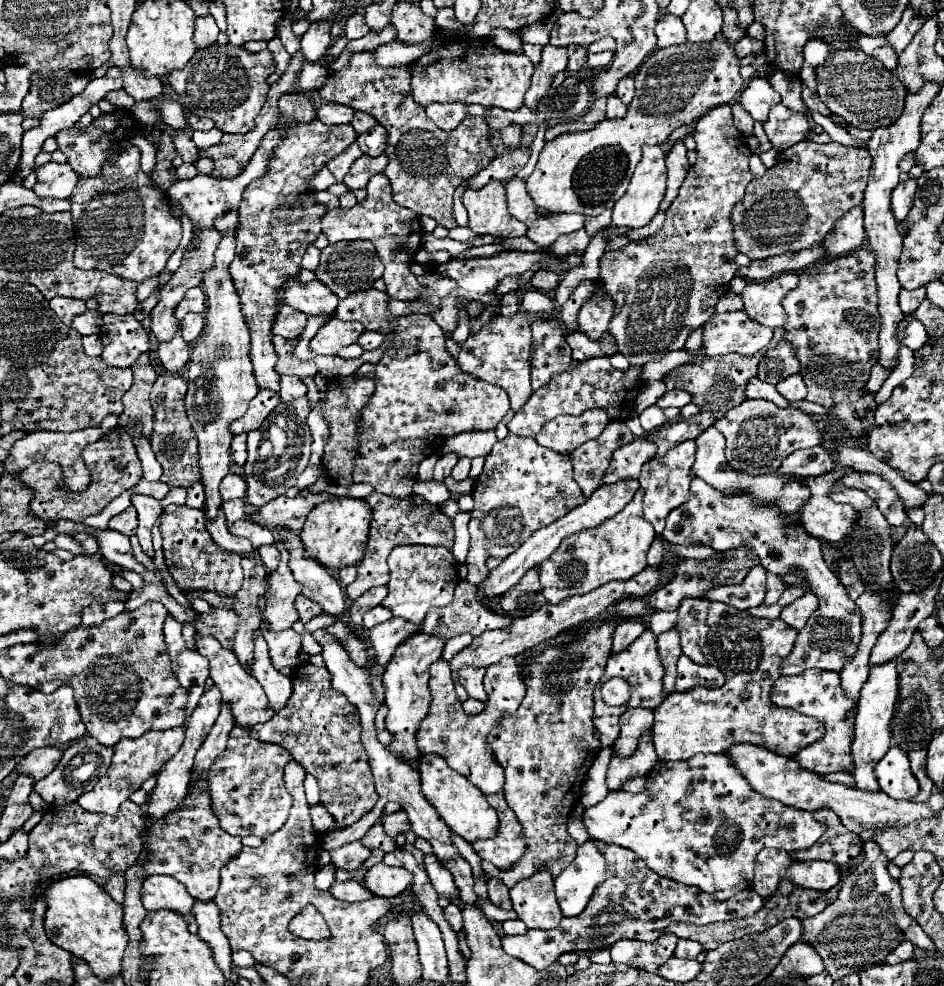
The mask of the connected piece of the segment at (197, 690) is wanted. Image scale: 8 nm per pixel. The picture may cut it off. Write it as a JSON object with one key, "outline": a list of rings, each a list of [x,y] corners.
{"outline":[[[171,615],[167,617],[163,631],[165,631],[165,641],[167,641],[167,651],[173,661],[173,671],[179,683],[189,691],[187,713],[193,713],[193,709],[197,707],[203,695],[205,679],[209,675],[209,661],[203,655],[187,649],[185,639],[181,635],[181,623],[175,621]]]}

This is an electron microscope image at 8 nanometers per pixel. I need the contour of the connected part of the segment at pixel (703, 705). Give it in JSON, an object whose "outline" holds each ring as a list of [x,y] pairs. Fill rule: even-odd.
{"outline":[[[693,597],[681,601],[677,615],[675,629],[681,637],[683,653],[695,663],[721,669],[725,685],[719,689],[673,692],[655,709],[651,733],[661,761],[689,759],[699,753],[723,753],[733,743],[753,743],[777,755],[793,757],[823,735],[823,725],[817,719],[777,707],[769,697],[773,683],[781,677],[781,665],[793,649],[797,629],[791,629],[783,619],[757,619],[733,605]]]}

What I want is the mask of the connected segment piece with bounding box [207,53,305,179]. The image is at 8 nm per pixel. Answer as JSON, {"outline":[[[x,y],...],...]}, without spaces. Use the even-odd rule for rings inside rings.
{"outline":[[[299,53],[295,59],[291,59],[291,63],[289,63],[289,67],[287,67],[287,71],[283,73],[283,77],[269,89],[269,95],[267,95],[267,101],[265,101],[265,105],[263,105],[263,109],[261,109],[261,113],[255,119],[255,127],[249,131],[249,133],[245,133],[245,135],[231,135],[231,133],[227,133],[227,135],[223,135],[223,141],[217,145],[217,149],[211,149],[207,155],[211,155],[213,157],[213,161],[215,161],[215,171],[213,171],[213,177],[221,177],[221,179],[231,179],[231,177],[237,177],[243,169],[245,169],[245,165],[247,165],[247,161],[251,159],[251,155],[255,153],[255,149],[259,147],[259,141],[261,141],[261,137],[267,133],[267,129],[271,127],[271,125],[275,125],[275,121],[277,121],[277,115],[275,115],[275,111],[277,111],[277,101],[279,101],[279,97],[283,95],[283,93],[287,93],[289,89],[291,89],[291,85],[297,81],[297,75],[299,75],[299,71],[301,71],[301,67],[303,67],[303,55]]]}

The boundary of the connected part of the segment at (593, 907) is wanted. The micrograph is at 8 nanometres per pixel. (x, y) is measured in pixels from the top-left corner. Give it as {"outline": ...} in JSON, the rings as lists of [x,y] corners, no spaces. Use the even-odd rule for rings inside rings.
{"outline":[[[599,843],[601,853],[607,857],[607,881],[597,887],[585,911],[577,917],[565,917],[561,927],[551,931],[527,931],[523,935],[501,935],[501,947],[507,955],[525,961],[535,969],[545,969],[565,951],[593,951],[609,949],[619,939],[639,939],[655,941],[659,933],[671,923],[693,923],[709,925],[717,921],[729,921],[737,917],[747,917],[763,907],[763,899],[753,891],[745,889],[731,897],[729,901],[715,901],[701,889],[659,877],[655,871],[647,869],[631,849],[619,845]]]}

